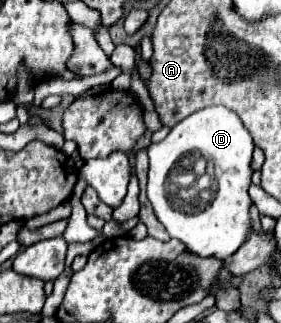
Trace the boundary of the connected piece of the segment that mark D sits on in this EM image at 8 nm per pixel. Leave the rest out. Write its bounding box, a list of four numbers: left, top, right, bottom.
[147,106,253,260]

